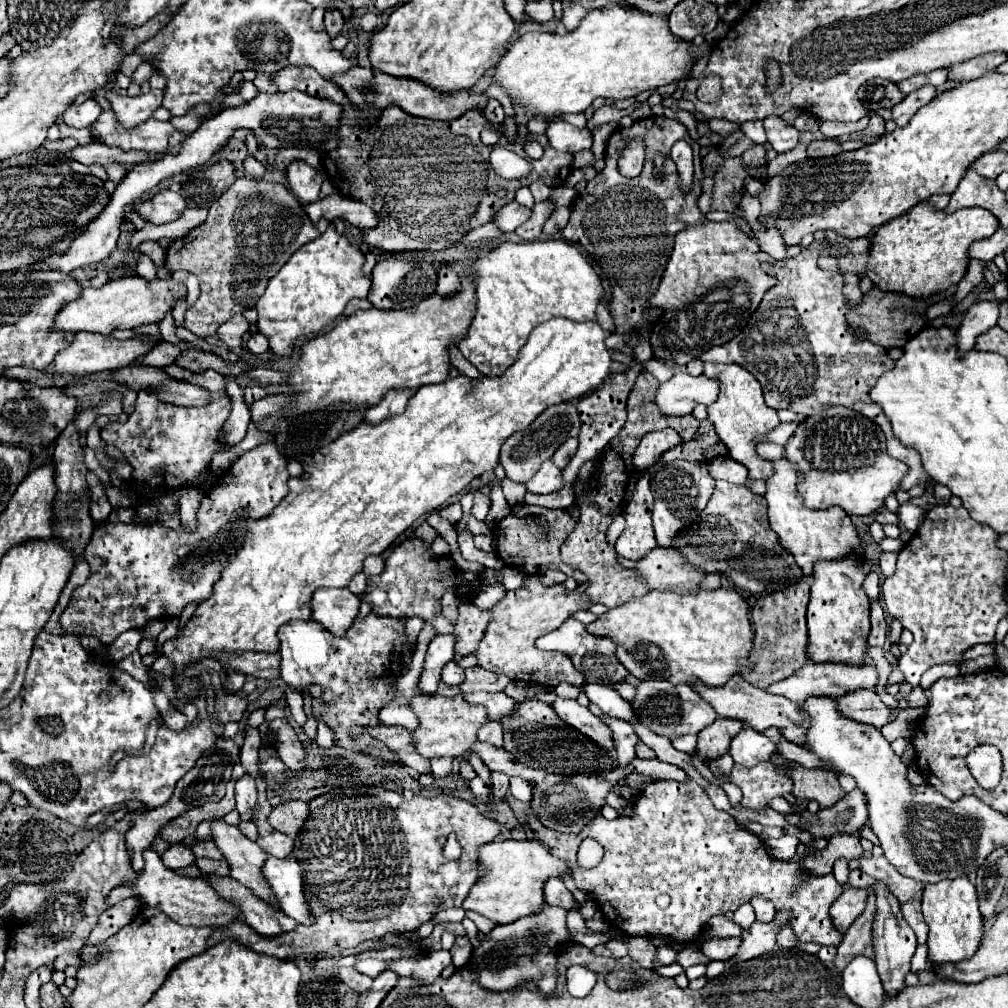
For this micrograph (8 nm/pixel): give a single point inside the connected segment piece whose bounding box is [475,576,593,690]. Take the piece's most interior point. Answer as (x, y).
(508, 647)

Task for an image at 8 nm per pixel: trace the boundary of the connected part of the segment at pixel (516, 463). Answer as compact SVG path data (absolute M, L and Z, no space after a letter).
M565 402L559 406L549 406L539 418L535 418L529 424L529 428L515 432L501 446L501 466L505 468L507 478L513 482L523 482L523 484L527 480L531 480L531 476L535 476L535 472L539 470L539 464L543 464L543 460L549 460L567 438L579 436L579 428L581 428L581 420L579 420L579 412L577 412L575 404Z

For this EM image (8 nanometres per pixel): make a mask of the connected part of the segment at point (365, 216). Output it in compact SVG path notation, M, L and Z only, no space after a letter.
M333 194L333 196L327 196L313 204L307 204L305 212L309 214L313 224L317 224L319 218L327 218L327 220L343 218L361 230L369 230L369 228L375 228L375 224L379 222L377 212L371 210L367 204L351 200L351 198L343 198L339 194Z

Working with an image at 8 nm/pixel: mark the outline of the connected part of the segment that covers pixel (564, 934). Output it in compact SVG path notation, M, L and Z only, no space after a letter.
M545 904L543 910L535 916L525 916L513 924L497 926L489 934L489 940L483 940L473 950L473 956L469 962L479 976L479 984L485 990L503 992L503 990L519 986L521 982L535 982L535 978L539 976L539 968L531 962L531 952L535 952L539 946L555 948L555 946L571 940L567 926L565 926L565 916L567 916L567 912L563 908Z

